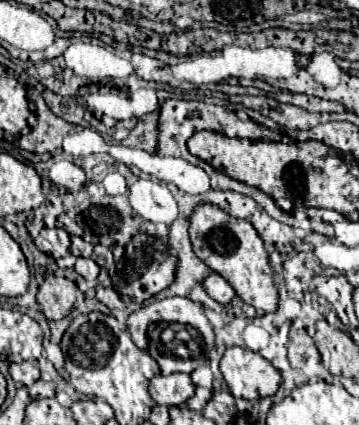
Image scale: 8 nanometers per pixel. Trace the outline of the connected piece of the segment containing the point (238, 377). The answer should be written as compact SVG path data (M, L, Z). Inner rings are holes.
M232 346L226 350L220 372L234 398L266 398L274 396L280 386L280 372L258 352Z

